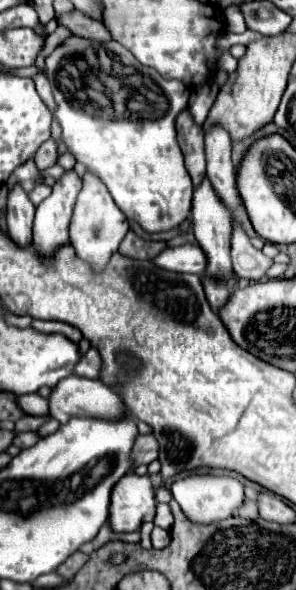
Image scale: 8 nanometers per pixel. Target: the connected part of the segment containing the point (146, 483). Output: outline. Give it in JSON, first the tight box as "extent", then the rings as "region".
{"extent":[110,473,156,533],"region":[[[126,473],[112,489],[110,525],[118,533],[138,531],[142,523],[154,521],[156,489],[148,475]]]}

